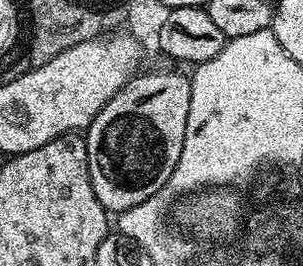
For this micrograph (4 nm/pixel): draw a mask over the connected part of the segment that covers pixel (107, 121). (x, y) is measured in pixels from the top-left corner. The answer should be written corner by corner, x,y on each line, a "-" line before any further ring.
154,70
151,74
145,74
145,72
135,74
131,78
130,83
120,92
116,92
116,96
112,96
112,100
108,100
108,104
104,104
104,108
100,108
100,112
92,120
92,124
86,127
84,137
86,139
86,147
88,148
88,176
92,176
92,190
96,192
96,198
100,200
100,204
106,211
121,212
128,208
136,208
136,204
144,204
144,200
148,200
152,196
156,196
165,191
168,180
180,160
180,152
184,148
184,132
188,128
189,99
190,79
185,73
182,75
177,74
174,70

